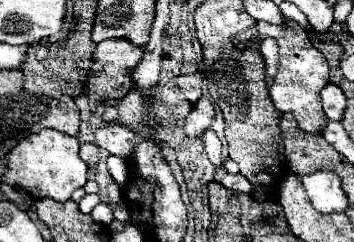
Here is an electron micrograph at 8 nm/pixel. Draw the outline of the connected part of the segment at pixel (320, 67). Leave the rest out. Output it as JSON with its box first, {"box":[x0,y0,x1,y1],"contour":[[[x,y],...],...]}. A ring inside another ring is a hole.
{"box":[234,19,330,134],"contour":[[[286,19],[284,26],[286,26],[285,29],[276,24],[268,24],[268,22],[256,22],[254,28],[238,32],[234,36],[234,44],[238,46],[238,50],[250,50],[252,48],[252,50],[260,52],[260,44],[262,44],[264,38],[278,40],[278,44],[280,44],[280,50],[278,50],[280,66],[278,66],[278,74],[274,76],[274,80],[268,86],[272,104],[280,112],[292,112],[298,126],[304,132],[322,134],[324,128],[328,126],[328,118],[324,116],[324,110],[322,110],[320,90],[330,82],[328,61],[320,51],[314,48],[309,40],[308,33],[300,24]]]}

